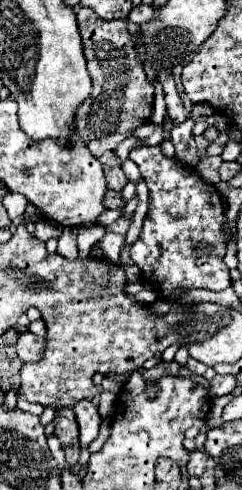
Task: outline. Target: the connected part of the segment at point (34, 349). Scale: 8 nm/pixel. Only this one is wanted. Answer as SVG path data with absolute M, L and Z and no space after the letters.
M21 332L19 338L17 338L17 356L23 360L23 362L33 362L37 358L41 358L41 350L43 350L43 338L41 336L35 336L33 332Z

